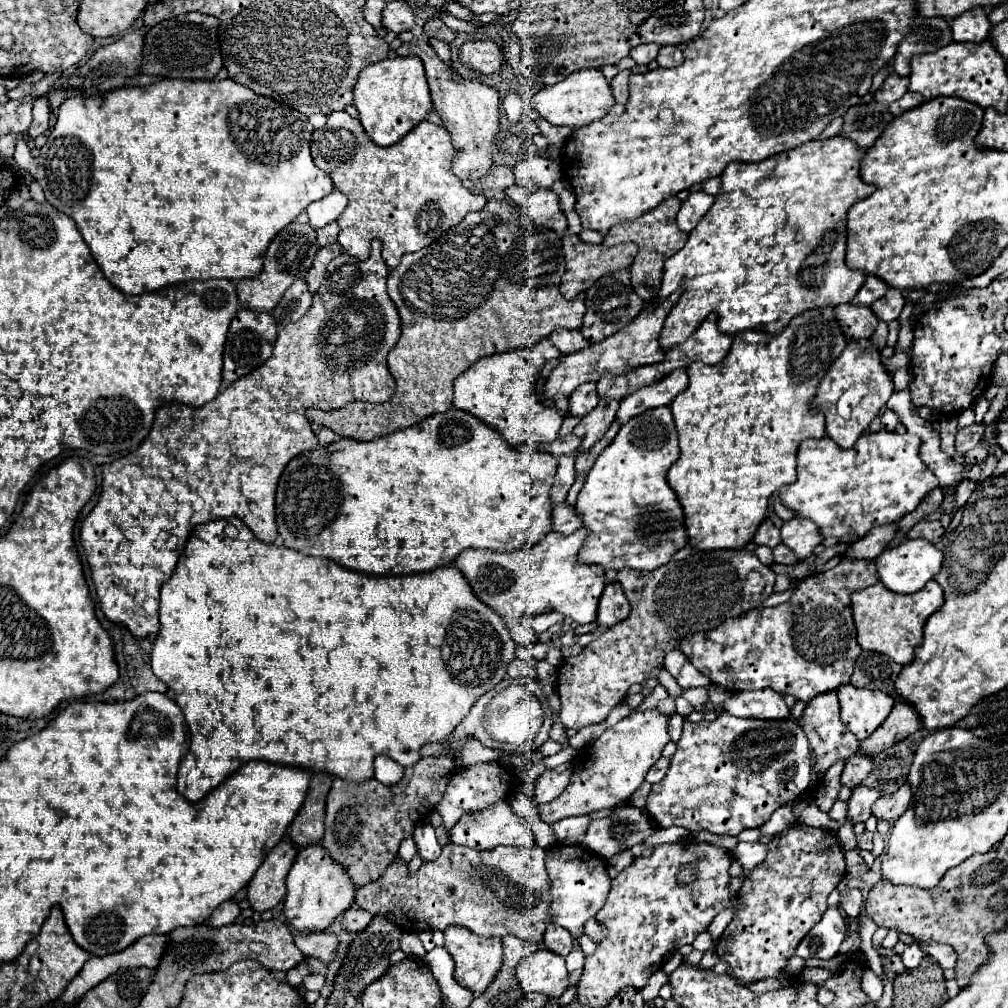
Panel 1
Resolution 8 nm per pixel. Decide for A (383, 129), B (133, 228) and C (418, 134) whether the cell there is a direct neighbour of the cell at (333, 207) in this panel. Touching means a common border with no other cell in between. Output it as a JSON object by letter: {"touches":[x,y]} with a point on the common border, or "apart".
{"A":"apart","B":{"touches":[319,199]},"C":{"touches":[346,203]}}

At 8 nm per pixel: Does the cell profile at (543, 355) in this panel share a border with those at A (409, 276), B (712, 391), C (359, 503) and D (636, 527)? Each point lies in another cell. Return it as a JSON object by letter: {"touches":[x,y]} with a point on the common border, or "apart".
{"A":{"touches":[486,357]},"B":"apart","C":{"touches":[485,425]},"D":"apart"}

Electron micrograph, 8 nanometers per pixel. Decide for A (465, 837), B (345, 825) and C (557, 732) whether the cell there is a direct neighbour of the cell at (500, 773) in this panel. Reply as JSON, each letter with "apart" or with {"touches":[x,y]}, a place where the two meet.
{"A":{"touches":[474,811]},"B":{"touches":[445,790]},"C":"apart"}

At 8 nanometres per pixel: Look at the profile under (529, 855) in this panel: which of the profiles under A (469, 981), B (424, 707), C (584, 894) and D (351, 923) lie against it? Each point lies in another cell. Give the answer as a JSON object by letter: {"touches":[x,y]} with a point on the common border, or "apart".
{"A":{"touches":[471,931]},"B":"apart","C":{"touches":[548,887]},"D":{"touches":[368,911]}}

